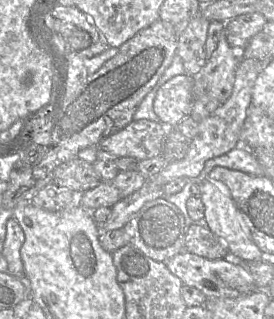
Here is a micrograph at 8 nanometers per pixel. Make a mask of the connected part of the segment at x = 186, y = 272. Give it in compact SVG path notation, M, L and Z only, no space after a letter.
M182 251L164 263L183 284L199 289L206 297L237 298L256 289L249 272L240 263L234 263L225 258L207 259L188 251Z

